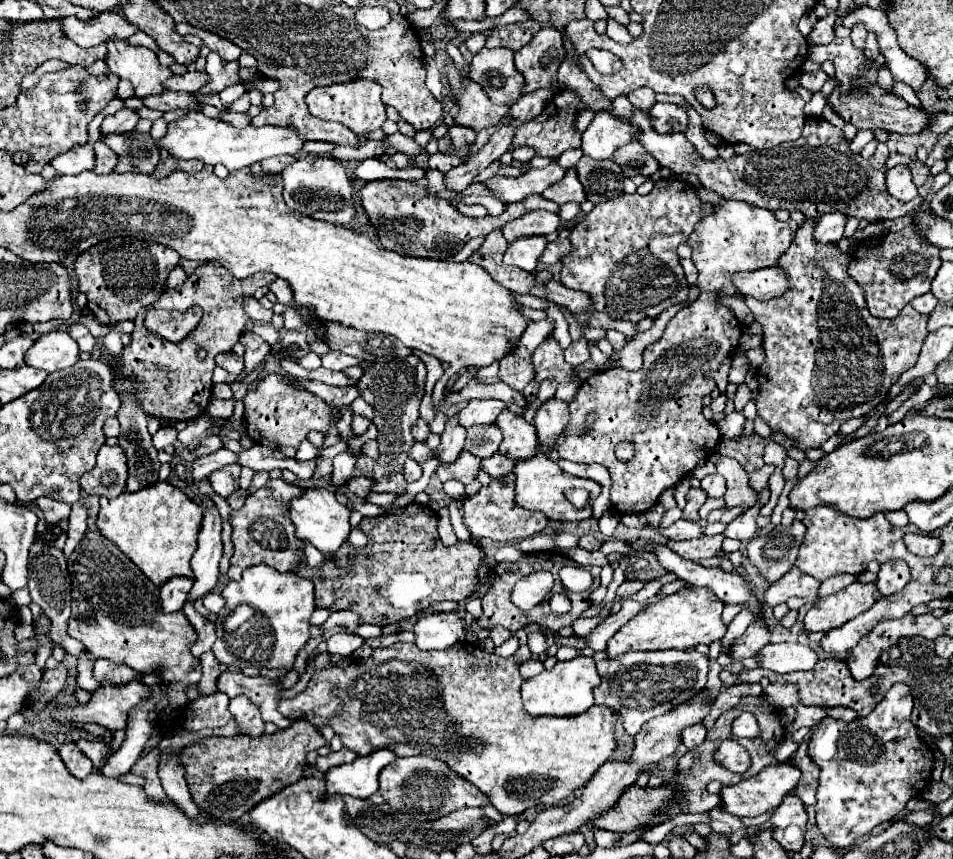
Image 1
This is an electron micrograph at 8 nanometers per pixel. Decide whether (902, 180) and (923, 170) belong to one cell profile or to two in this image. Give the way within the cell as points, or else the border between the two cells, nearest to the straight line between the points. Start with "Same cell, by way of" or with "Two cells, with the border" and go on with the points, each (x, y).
Two cells, with the border (909, 166), (914, 184), (917, 187)

